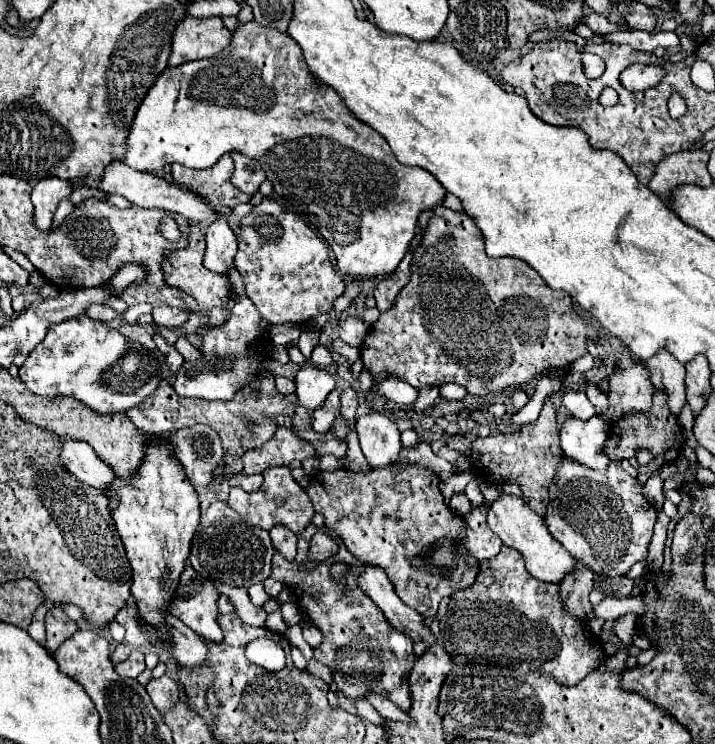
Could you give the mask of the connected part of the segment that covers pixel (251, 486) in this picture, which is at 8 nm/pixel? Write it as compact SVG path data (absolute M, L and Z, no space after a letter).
M235 474L235 476L231 476L231 480L229 480L231 486L239 486L239 488L243 488L245 492L257 490L257 488L261 486L261 482L263 482L263 476L261 476L261 474L253 474L253 476Z

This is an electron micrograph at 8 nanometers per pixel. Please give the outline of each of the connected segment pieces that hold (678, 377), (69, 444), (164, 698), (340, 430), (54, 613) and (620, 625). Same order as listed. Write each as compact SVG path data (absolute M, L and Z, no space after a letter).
M661 350L661 354L655 354L651 360L647 360L647 370L651 376L651 382L655 388L665 390L669 396L671 412L677 416L685 404L685 366L669 354L669 350Z
M59 438L61 442L61 462L63 466L83 484L95 486L99 490L107 488L115 474L113 470L93 452L87 442L71 440L71 438Z
M161 676L161 678L153 678L147 684L147 692L151 694L151 700L155 704L155 708L165 714L169 712L177 702L179 702L179 688L177 682L171 680L169 676Z
M341 414L337 416L337 422L333 422L333 426L331 426L331 430L329 430L331 434L335 434L337 438L341 438L341 440L347 440L347 434L349 434L349 426L347 426L347 418L343 418Z
M51 608L45 616L45 626L47 626L47 640L45 640L45 650L49 654L53 654L59 644L63 640L67 640L71 634L75 634L77 630L77 624L73 620L69 620L61 608Z
M625 614L625 616L621 616L619 620L617 620L613 628L613 632L626 646L632 644L632 637L635 634L636 619L636 614Z

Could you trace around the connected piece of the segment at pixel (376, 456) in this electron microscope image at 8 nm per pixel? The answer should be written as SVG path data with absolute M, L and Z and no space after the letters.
M371 412L357 418L357 436L367 462L375 468L393 464L401 454L399 428L383 414Z

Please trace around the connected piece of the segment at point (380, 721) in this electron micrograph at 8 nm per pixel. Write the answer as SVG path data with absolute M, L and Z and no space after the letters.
M359 700L359 702L355 702L355 706L357 706L357 712L359 712L361 718L365 718L365 720L369 720L369 722L373 722L373 724L385 728L387 718L381 716L381 714L379 714L379 712L377 712L377 710L367 702L367 700Z

